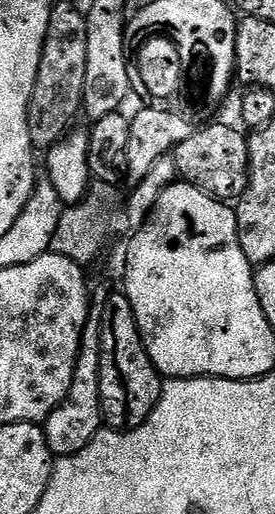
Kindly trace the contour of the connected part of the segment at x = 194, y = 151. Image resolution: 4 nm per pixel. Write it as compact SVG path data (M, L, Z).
M207 123L196 128L189 135L189 139L185 139L185 143L181 143L173 150L175 171L186 184L205 191L205 195L218 201L235 203L247 189L249 171L247 137L242 128L239 130L231 125L213 124Z

